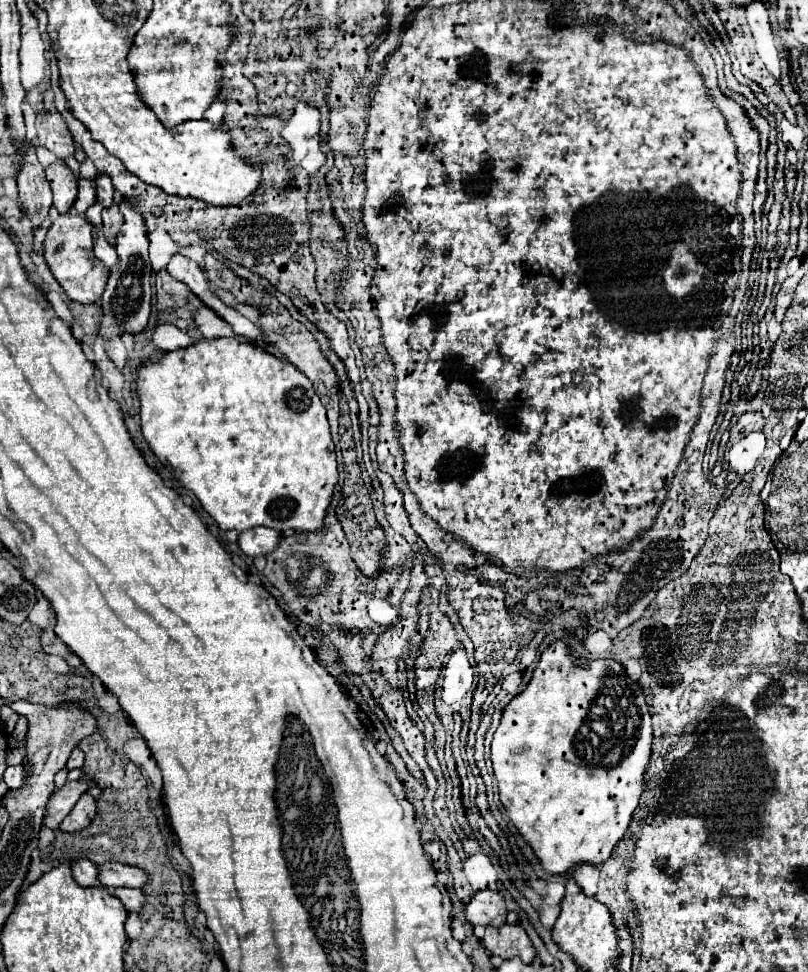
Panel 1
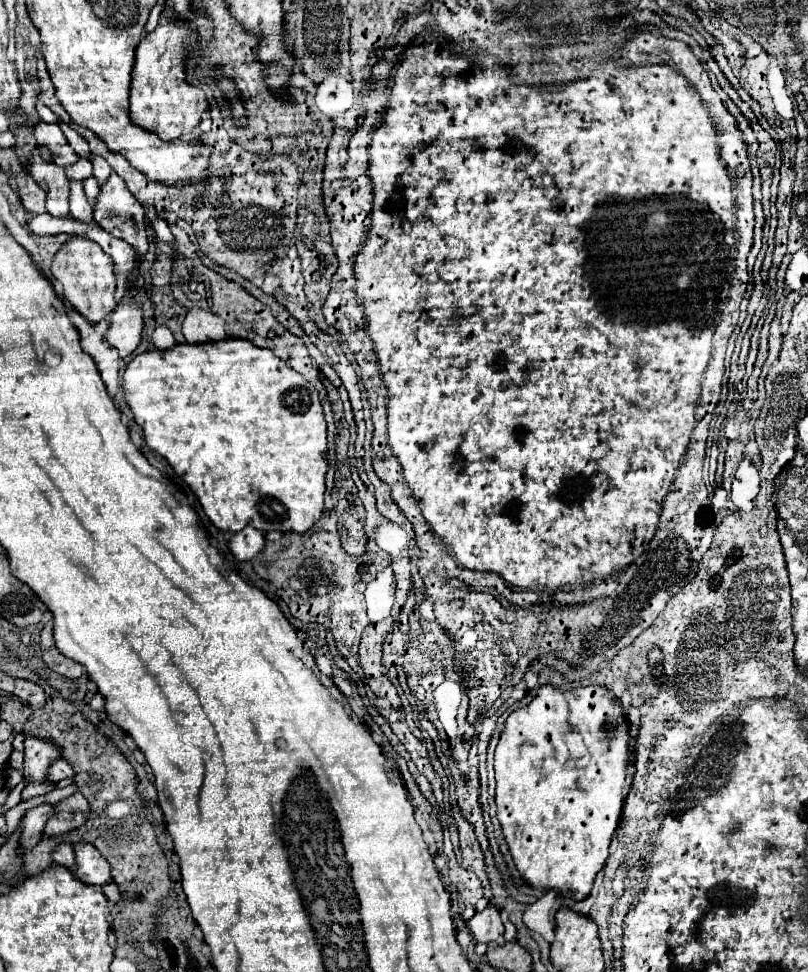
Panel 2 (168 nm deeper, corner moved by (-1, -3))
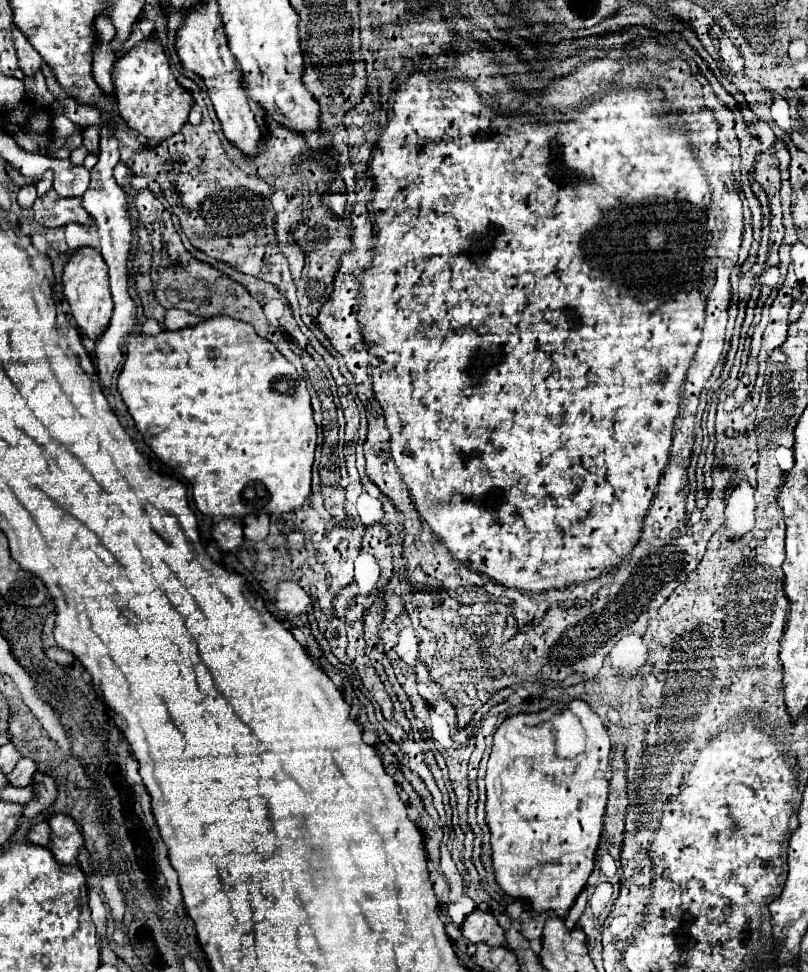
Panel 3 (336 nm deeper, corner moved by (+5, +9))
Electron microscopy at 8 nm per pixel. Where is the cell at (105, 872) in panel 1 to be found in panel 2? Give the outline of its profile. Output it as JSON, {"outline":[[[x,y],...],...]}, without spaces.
{"outline":[[[85,842],[73,844],[73,852],[77,858],[77,868],[73,868],[73,876],[77,880],[97,886],[97,888],[111,882],[107,860],[91,844],[85,844]]]}

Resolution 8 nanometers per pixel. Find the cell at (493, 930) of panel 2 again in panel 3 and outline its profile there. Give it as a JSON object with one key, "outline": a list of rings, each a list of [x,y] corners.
{"outline":[[[475,908],[463,922],[463,938],[473,944],[487,942],[489,946],[501,946],[505,942],[505,932],[497,924],[493,912]]]}

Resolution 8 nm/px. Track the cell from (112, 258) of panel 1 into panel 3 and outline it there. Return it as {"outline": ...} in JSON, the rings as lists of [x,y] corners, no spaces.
{"outline":[[[53,158],[53,172],[55,172],[55,192],[63,198],[83,196],[89,186],[89,170],[85,166],[73,166],[69,160]]]}

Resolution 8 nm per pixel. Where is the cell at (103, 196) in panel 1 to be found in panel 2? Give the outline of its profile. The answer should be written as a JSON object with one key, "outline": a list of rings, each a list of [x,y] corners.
{"outline":[[[93,158],[93,176],[103,184],[111,174],[111,166],[105,162],[105,158]]]}

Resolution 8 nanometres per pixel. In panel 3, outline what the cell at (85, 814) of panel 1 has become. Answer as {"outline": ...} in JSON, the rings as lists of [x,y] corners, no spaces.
{"outline":[[[37,772],[35,778],[33,778],[33,784],[35,784],[35,796],[33,800],[25,806],[25,812],[23,816],[25,818],[35,818],[39,816],[43,810],[47,810],[55,800],[57,800],[57,782],[55,778],[43,774],[43,772]]]}

